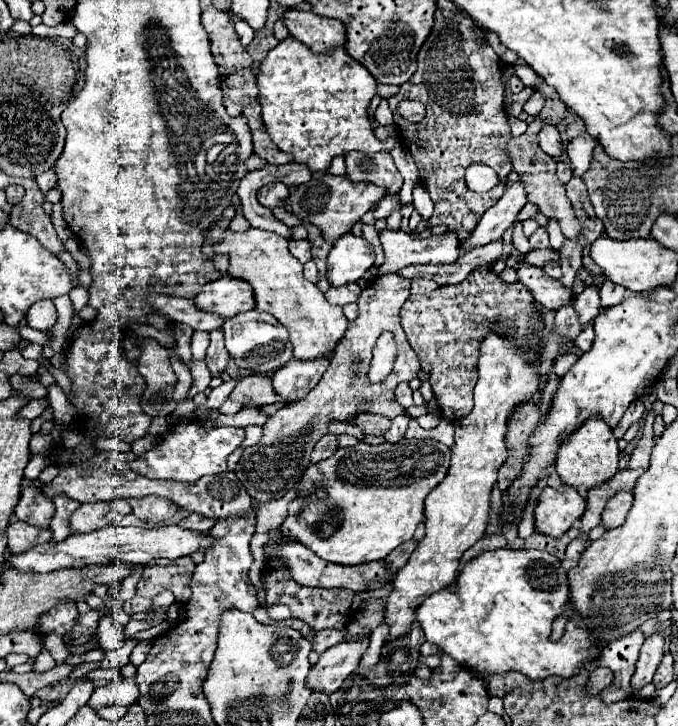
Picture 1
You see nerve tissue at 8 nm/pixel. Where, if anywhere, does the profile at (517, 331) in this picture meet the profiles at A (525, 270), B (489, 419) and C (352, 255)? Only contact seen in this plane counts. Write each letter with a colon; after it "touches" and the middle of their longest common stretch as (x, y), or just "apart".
A: touches (529, 291)
B: touches (478, 359)
C: apart

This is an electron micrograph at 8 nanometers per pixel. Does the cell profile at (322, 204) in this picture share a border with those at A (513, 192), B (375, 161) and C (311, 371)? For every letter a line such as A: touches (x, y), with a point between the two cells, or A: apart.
A: apart
B: touches (376, 185)
C: apart

